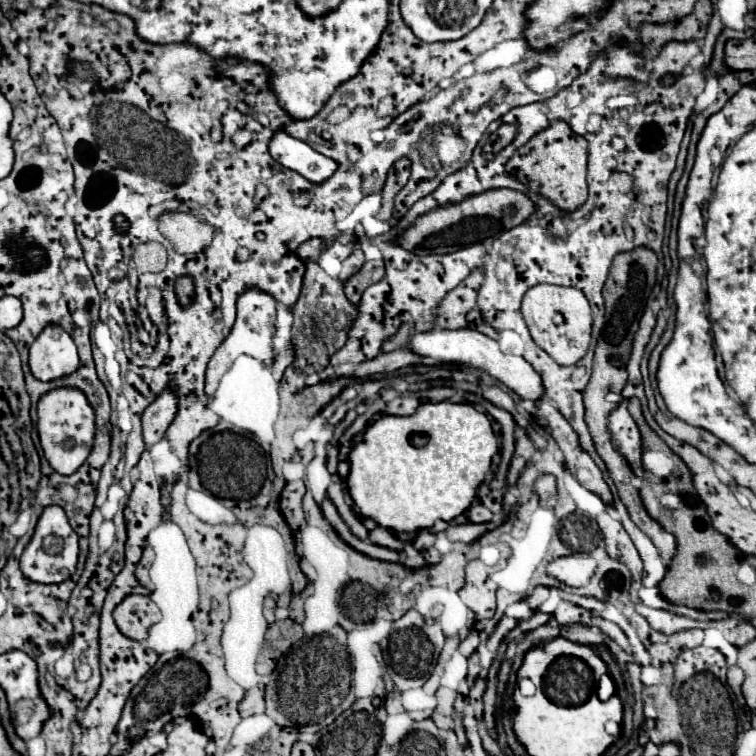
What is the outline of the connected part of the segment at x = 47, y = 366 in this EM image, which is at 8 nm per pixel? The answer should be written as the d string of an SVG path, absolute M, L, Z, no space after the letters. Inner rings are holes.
M47 324L30 346L29 368L41 382L69 376L79 368L75 342L59 324Z

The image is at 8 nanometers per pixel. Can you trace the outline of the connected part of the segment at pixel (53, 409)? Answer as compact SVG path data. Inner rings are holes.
M75 388L51 390L41 396L37 410L39 410L37 430L47 462L55 472L65 472L65 474L77 472L81 464L87 460L95 436L95 414L89 402L85 400L83 392Z

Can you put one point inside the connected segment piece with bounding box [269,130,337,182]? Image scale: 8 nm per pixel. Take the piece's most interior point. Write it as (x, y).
(293, 154)

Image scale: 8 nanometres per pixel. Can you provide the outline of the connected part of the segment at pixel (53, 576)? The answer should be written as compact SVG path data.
M51 505L43 510L43 514L39 516L39 522L35 526L35 534L31 538L31 542L27 544L27 548L23 550L21 556L21 572L35 582L41 584L55 584L55 582L65 582L75 574L75 566L77 566L77 534L71 528L64 510L57 505Z

